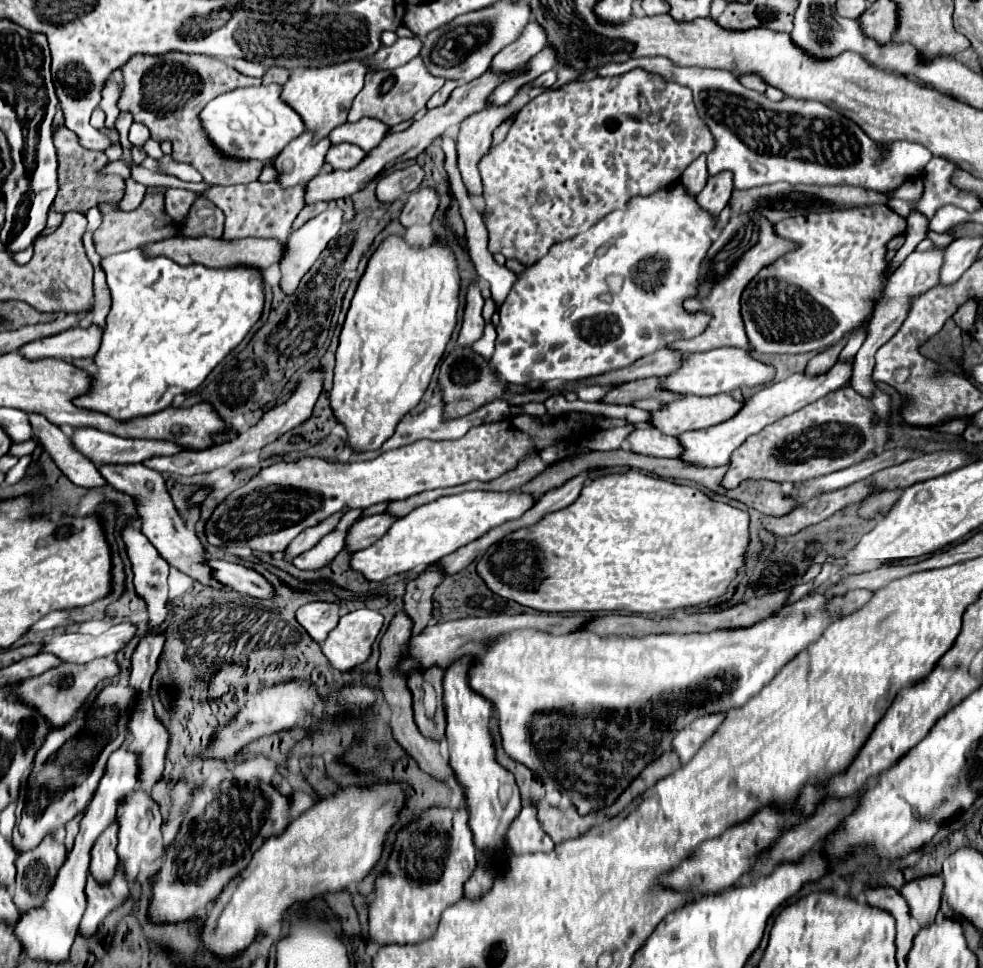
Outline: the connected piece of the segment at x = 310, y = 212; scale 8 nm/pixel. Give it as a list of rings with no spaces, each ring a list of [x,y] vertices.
[[[316,201],[314,205],[306,205],[300,213],[298,213],[298,217],[294,219],[294,225],[292,225],[292,229],[296,231],[298,227],[302,227],[308,219],[312,219],[312,217],[316,217],[316,215],[320,215],[322,211],[326,211],[328,207],[332,205],[332,201]]]

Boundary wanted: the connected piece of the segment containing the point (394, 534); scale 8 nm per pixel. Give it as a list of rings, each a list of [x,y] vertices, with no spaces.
[[[520,489],[512,491],[464,491],[450,497],[440,497],[428,505],[416,507],[406,517],[398,519],[378,541],[378,545],[370,545],[352,555],[352,567],[360,571],[368,581],[384,581],[386,577],[408,573],[414,569],[424,569],[426,565],[436,563],[444,555],[456,551],[462,545],[482,537],[492,527],[502,525],[506,521],[522,517],[526,509],[534,505],[534,497],[530,493],[522,493]]]

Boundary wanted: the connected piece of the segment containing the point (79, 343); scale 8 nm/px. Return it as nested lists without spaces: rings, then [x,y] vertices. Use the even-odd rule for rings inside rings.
[[[94,323],[88,329],[70,327],[58,335],[42,337],[38,341],[30,341],[22,345],[20,353],[30,361],[48,359],[48,357],[64,359],[64,361],[72,361],[80,357],[94,357],[100,345],[100,337],[102,337],[102,329],[96,327]]]

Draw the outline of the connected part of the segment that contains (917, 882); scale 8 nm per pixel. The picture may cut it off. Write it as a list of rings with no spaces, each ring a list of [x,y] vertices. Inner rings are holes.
[[[942,875],[918,877],[910,883],[904,883],[900,893],[904,895],[906,903],[910,905],[912,917],[916,917],[920,925],[928,925],[930,921],[934,921],[934,917],[940,909]]]

